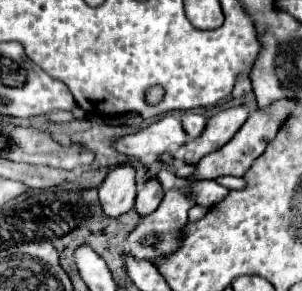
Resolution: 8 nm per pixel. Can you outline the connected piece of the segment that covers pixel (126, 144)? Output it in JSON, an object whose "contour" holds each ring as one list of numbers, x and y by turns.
{"contour":[[166,115,138,133,118,137,114,143,114,149,128,157,144,157,144,155,162,155,172,145,180,147,186,141,188,141,188,135,182,129,182,123,178,121,178,117]]}

